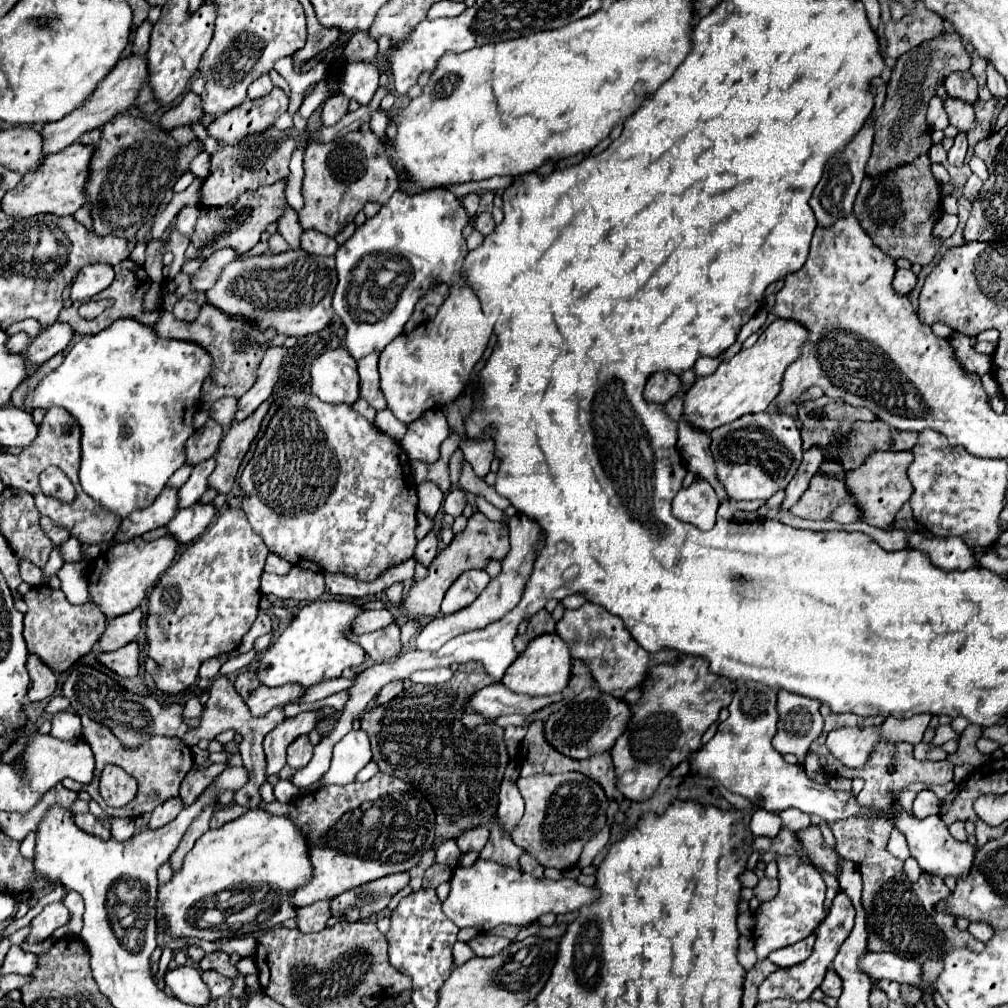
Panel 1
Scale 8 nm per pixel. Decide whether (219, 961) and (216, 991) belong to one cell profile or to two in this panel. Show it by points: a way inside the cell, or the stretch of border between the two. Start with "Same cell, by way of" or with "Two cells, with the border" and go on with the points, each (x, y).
Two cells, with the border (202, 973), (207, 972), (207, 970), (216, 970), (219, 974), (233, 981)

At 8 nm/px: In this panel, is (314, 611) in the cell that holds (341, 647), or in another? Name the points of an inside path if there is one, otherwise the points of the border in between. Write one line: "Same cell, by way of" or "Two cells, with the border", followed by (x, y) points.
Same cell, by way of (328, 642)

